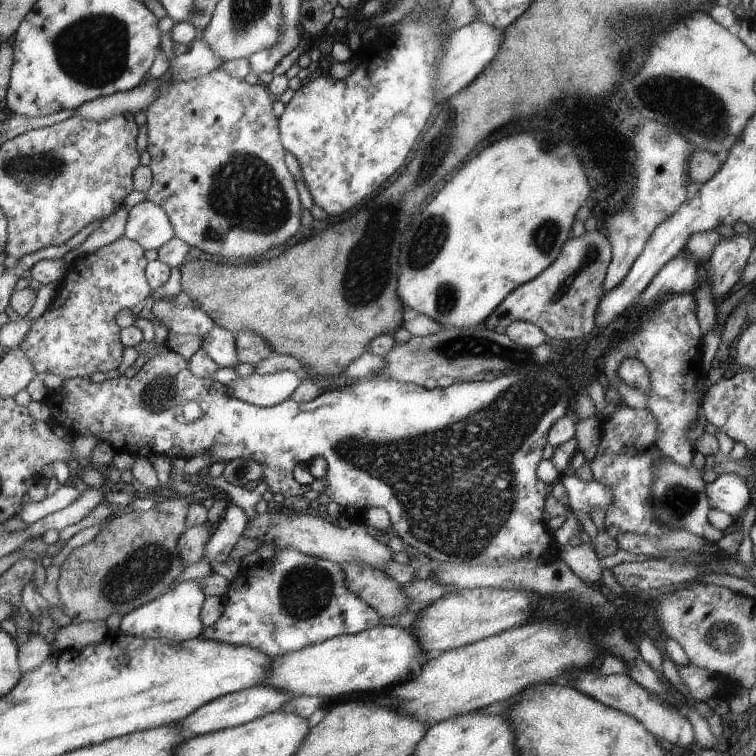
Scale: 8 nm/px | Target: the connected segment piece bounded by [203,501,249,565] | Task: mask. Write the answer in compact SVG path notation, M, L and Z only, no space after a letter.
M229 501L222 520L212 529L206 543L203 559L209 562L222 562L227 560L230 550L240 540L242 532L249 521L247 512L241 506Z

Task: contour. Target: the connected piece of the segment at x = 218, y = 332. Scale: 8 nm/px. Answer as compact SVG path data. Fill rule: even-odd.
M214 325L214 328L202 337L201 347L210 358L213 358L219 364L220 368L234 368L238 364L235 333L232 331Z

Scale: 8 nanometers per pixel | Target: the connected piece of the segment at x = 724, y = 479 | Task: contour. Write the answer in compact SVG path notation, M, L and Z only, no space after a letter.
M722 473L712 483L705 484L710 506L727 512L738 521L750 502L750 488L738 473Z

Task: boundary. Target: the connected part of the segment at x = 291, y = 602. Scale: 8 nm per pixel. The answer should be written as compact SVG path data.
M296 548L276 551L269 559L262 559L250 568L240 568L236 578L230 582L224 596L222 616L200 637L234 646L252 647L268 656L282 657L296 649L327 641L336 635L353 635L374 628L381 616L375 607L368 606L361 597L346 584L346 574L339 563L305 555Z

